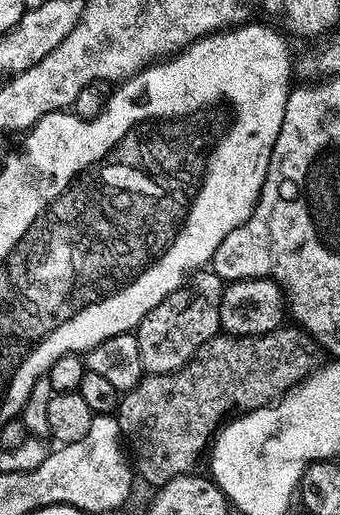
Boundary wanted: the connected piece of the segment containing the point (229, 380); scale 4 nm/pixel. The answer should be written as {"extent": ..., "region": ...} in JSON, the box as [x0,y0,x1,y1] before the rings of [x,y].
{"extent":[116,325,320,489],"region":[[[283,325],[277,327],[275,331],[269,331],[263,335],[216,334],[190,358],[190,362],[184,364],[184,366],[178,371],[169,371],[163,375],[147,374],[132,390],[125,392],[125,394],[119,398],[116,408],[116,418],[120,425],[120,429],[122,430],[125,446],[128,448],[129,454],[132,456],[132,467],[136,472],[137,478],[139,480],[142,478],[144,482],[151,483],[151,488],[157,489],[163,487],[165,483],[172,481],[176,477],[191,474],[191,472],[197,468],[194,466],[197,465],[198,458],[200,458],[201,455],[203,458],[204,452],[209,448],[216,432],[231,418],[231,416],[235,413],[255,411],[261,407],[268,407],[277,403],[282,396],[288,395],[291,389],[297,387],[298,384],[304,382],[305,379],[309,379],[313,371],[318,370],[320,366],[318,355],[320,356],[320,348],[307,331],[303,331],[302,328],[297,325]]]}

